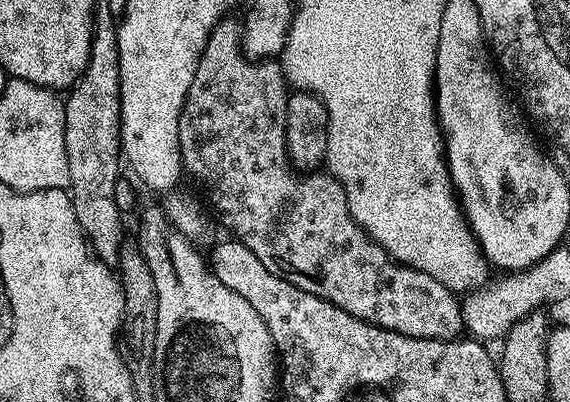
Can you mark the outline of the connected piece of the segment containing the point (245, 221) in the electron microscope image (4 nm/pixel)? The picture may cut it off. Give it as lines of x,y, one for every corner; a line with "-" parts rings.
225,16
209,32
209,40
199,57
197,72
193,76
193,84
189,84
187,99
183,105
183,111
179,117
179,155
183,157
183,169
189,175
200,178
207,189
207,198
211,201
213,209
219,213
219,218
232,230
234,241
245,244
273,276
281,276
281,280
289,280
297,288
309,292
313,296
321,296
321,300
329,300
337,308
357,316
374,326
380,326
386,330
392,330
398,334
404,334
410,338
436,338
442,342
448,342
451,338
458,338
464,333
462,305
460,299
445,284
433,280
425,272
415,270
412,266
405,266
402,262
396,262
390,254
371,239
366,232
353,220
349,212
349,204
345,196
345,190
330,172
303,172
298,174
291,161
287,159
287,141
285,140
285,116
287,115
287,99
289,97
289,83
283,74
283,68
275,60
256,60
247,57
243,52
243,27
240,19

